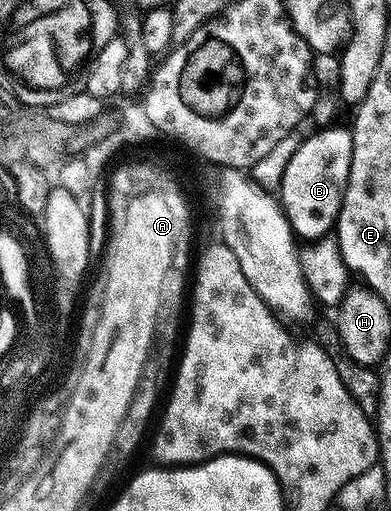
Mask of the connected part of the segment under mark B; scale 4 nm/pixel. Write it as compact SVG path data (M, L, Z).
M336 126L313 130L313 135L305 134L298 149L294 149L294 157L290 157L290 165L286 165L286 173L282 173L278 200L292 230L304 241L325 238L335 228L342 209L352 160L352 132L347 126Z

